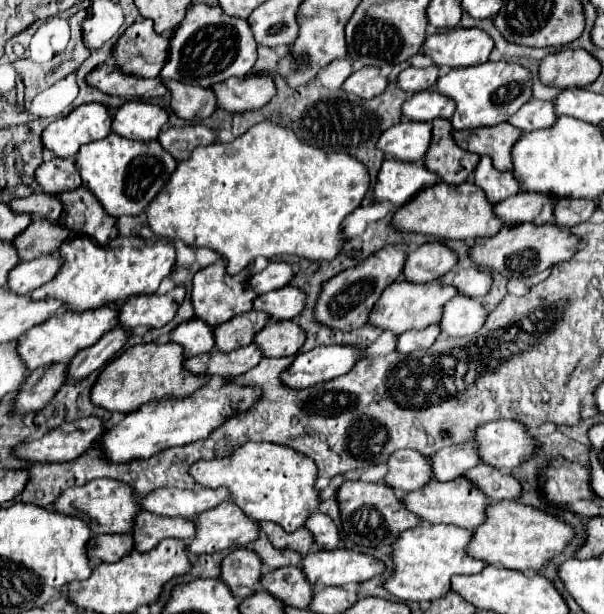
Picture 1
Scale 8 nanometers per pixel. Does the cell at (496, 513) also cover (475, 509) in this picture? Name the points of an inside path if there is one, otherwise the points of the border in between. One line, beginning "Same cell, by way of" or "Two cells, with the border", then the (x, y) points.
Two cells, with the border (472, 533), (478, 528), (478, 525), (481, 525), (483, 524), (483, 522), (485, 522), (485, 508), (488, 506), (488, 503), (490, 503), (490, 501)

